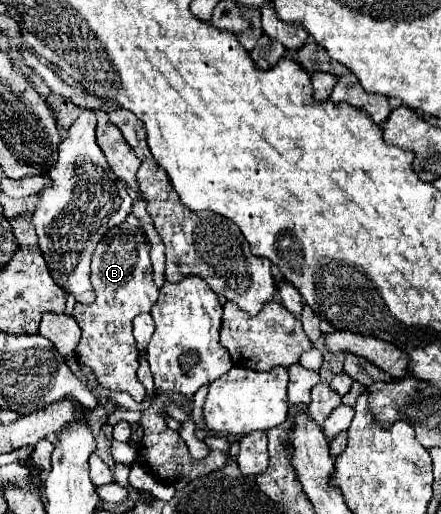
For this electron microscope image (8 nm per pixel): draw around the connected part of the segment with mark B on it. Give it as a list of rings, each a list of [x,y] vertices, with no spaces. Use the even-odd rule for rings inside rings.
[[[131,223],[109,229],[97,245],[91,263],[91,283],[97,299],[93,305],[77,303],[73,311],[73,319],[83,331],[75,349],[79,363],[95,373],[99,385],[109,387],[111,391],[125,391],[137,403],[145,399],[145,387],[137,379],[139,361],[131,321],[135,315],[151,311],[159,297],[159,289],[153,283],[149,251],[151,247],[145,243],[145,233],[131,227]]]

